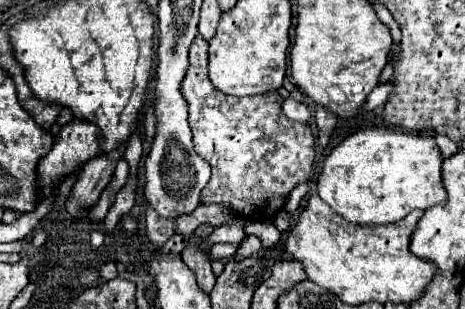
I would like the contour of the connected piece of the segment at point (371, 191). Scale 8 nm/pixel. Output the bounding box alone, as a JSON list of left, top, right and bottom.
[317,128,447,224]

